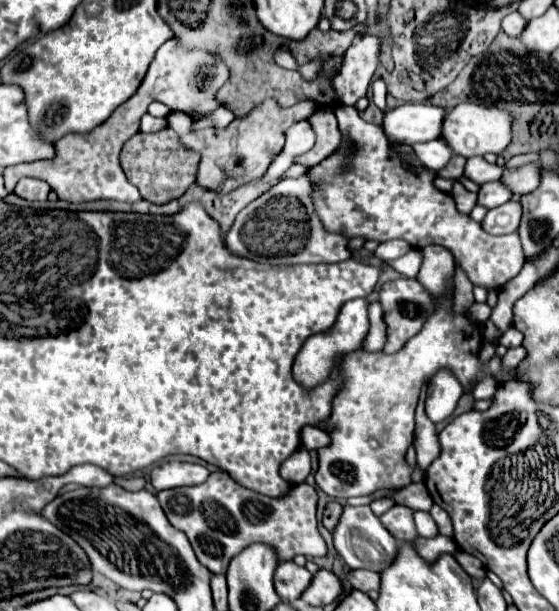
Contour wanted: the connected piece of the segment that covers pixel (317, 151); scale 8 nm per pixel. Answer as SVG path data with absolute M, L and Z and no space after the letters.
M318 109L308 118L312 126L316 126L315 147L307 151L305 155L297 157L297 163L301 165L317 165L325 157L329 157L341 143L341 131L337 127L337 117L333 111L324 111Z

